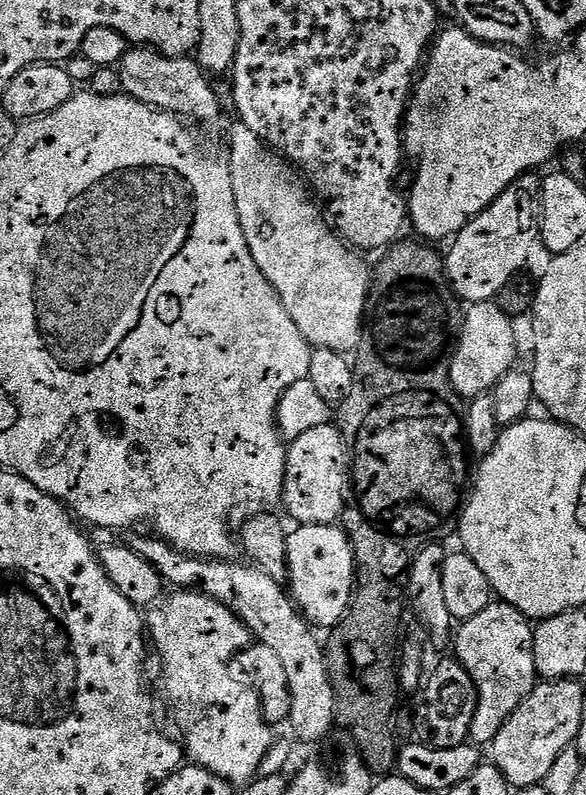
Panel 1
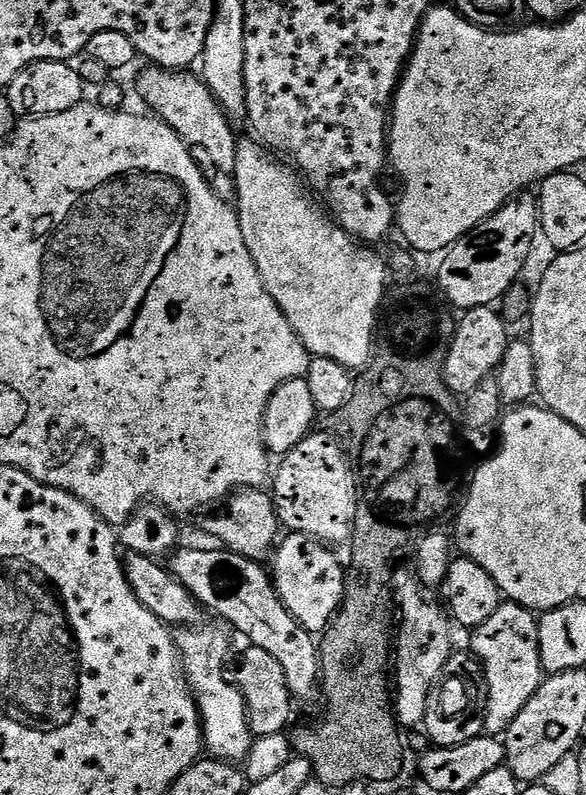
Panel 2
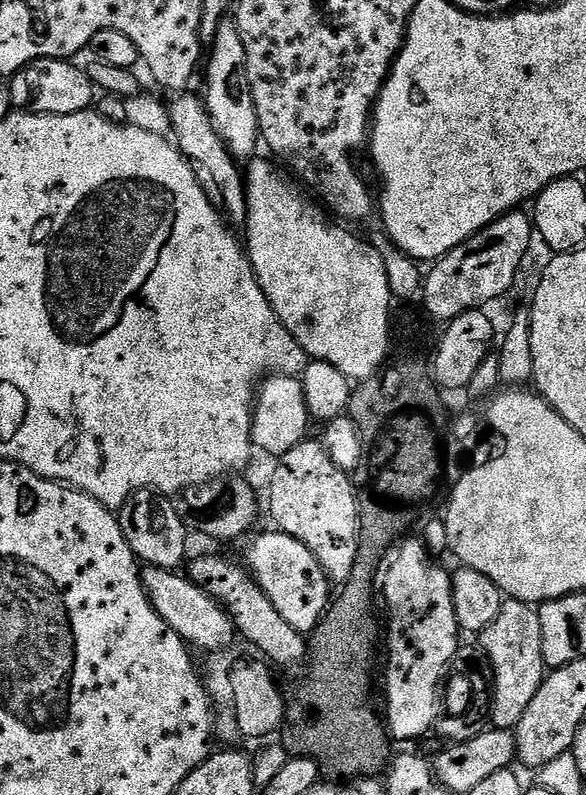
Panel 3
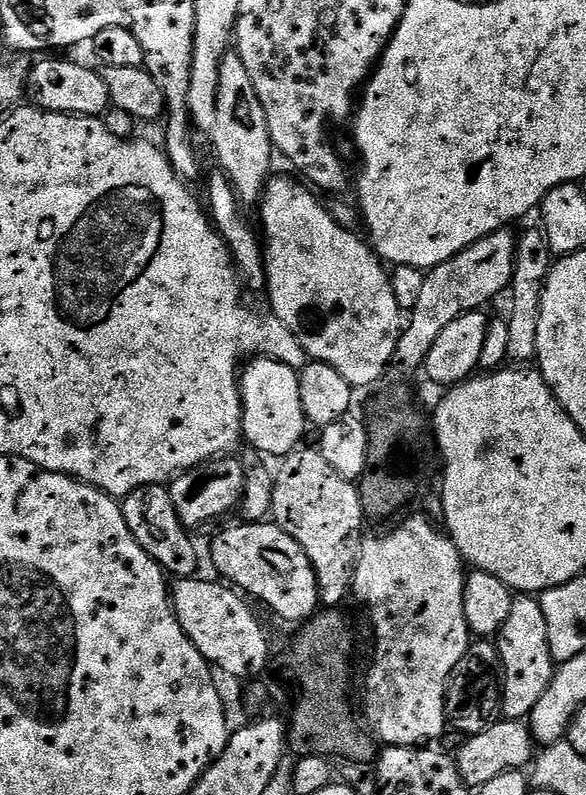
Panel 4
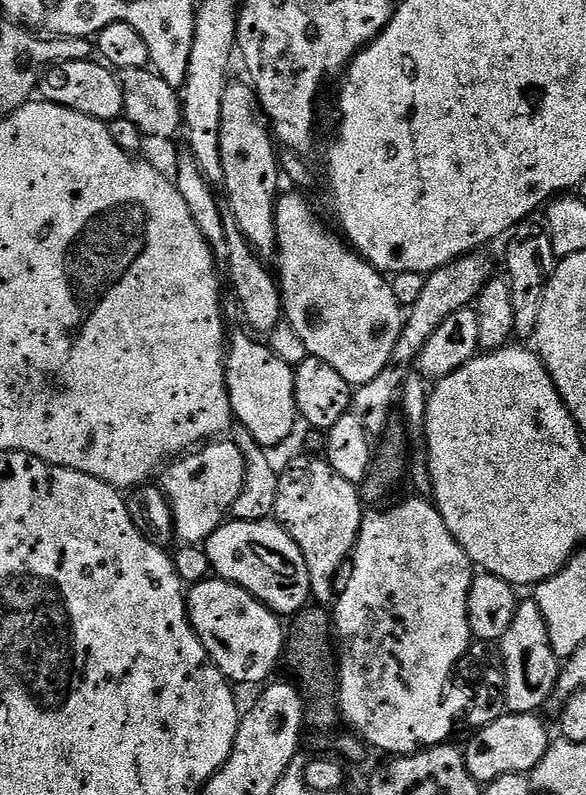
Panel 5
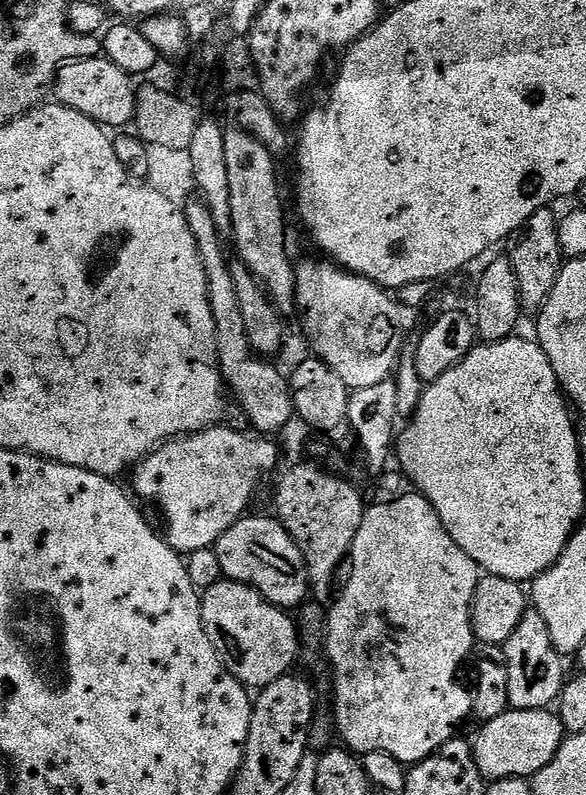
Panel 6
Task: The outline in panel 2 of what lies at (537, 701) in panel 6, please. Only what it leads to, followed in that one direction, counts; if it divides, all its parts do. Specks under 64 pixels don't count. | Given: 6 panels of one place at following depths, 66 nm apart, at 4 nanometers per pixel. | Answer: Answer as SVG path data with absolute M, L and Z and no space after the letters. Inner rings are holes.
M511 602L501 603L498 610L494 610L494 614L490 614L490 618L486 618L486 622L482 622L482 626L478 626L474 629L474 636L477 636L480 641L477 642L476 648L479 659L482 661L482 667L484 669L484 679L488 681L488 714L489 717L486 721L487 727L503 729L507 721L511 720L516 715L518 709L528 700L528 697L535 694L539 690L542 683L542 665L540 662L540 647L538 646L538 620L537 617L530 611L529 608L524 608L520 604L513 604Z

